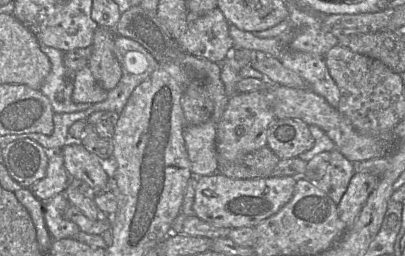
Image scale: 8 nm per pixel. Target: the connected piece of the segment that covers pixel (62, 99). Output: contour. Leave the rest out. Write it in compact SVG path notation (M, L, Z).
M40 43L40 49L48 56L51 63L51 70L45 78L40 91L49 99L54 113L74 113L90 108L92 105L90 103L74 103L71 99L76 72L66 68L63 64L64 52L43 43Z

